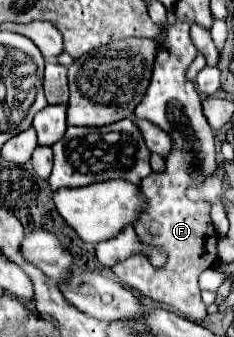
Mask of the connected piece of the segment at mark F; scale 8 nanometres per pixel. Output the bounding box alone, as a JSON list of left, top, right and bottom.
[110,20,218,320]

